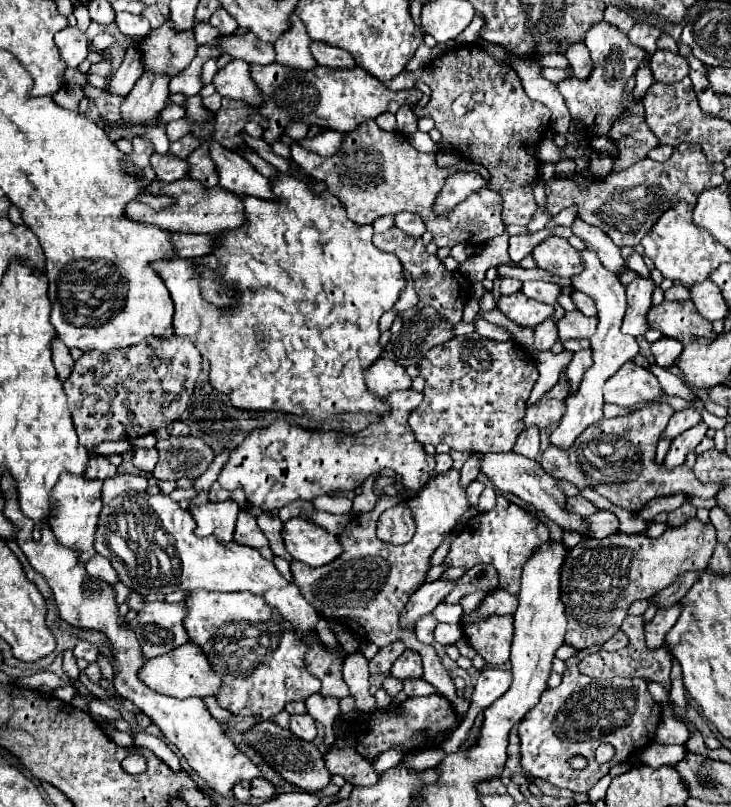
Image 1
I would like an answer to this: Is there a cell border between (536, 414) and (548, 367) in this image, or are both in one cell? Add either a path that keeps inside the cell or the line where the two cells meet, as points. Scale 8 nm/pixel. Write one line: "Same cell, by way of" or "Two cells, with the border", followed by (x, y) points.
Two cells, with the border (528, 406), (534, 405), (540, 399), (540, 396), (543, 395), (543, 393), (545, 393), (545, 391), (552, 389), (557, 384), (561, 371), (566, 367)

